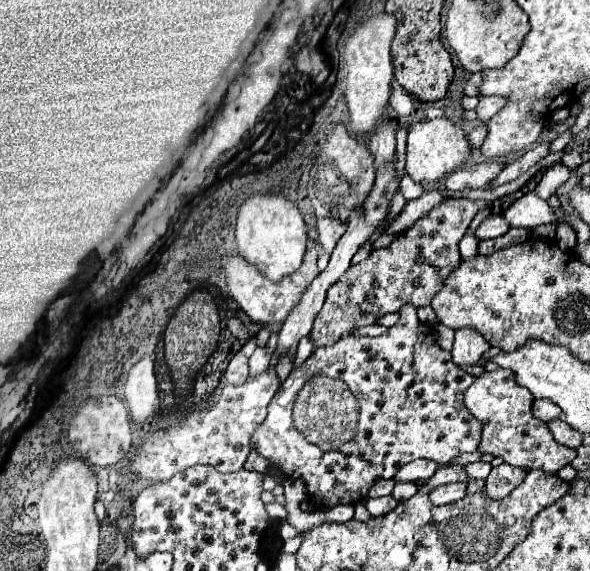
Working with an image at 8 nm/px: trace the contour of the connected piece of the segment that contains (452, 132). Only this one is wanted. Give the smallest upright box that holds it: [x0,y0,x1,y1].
[406,118,472,182]

